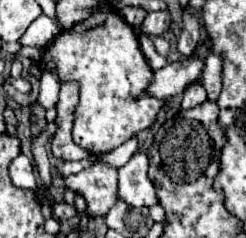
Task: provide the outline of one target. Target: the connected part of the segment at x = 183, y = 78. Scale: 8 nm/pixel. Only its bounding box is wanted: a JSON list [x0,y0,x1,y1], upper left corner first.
[145,42,209,100]

